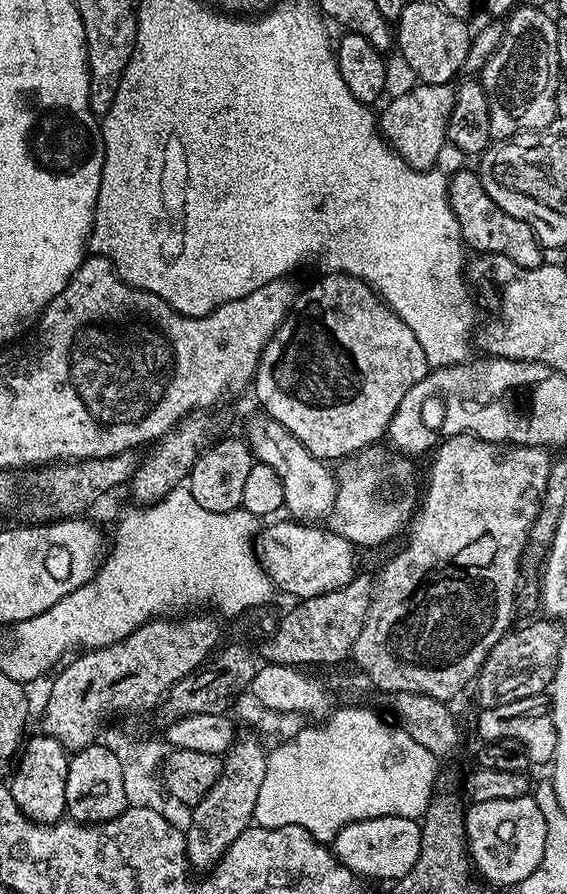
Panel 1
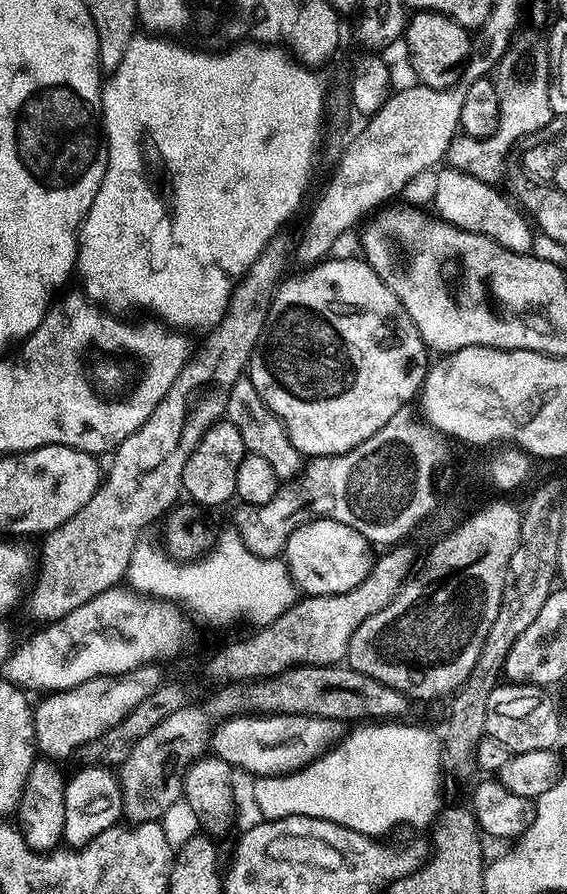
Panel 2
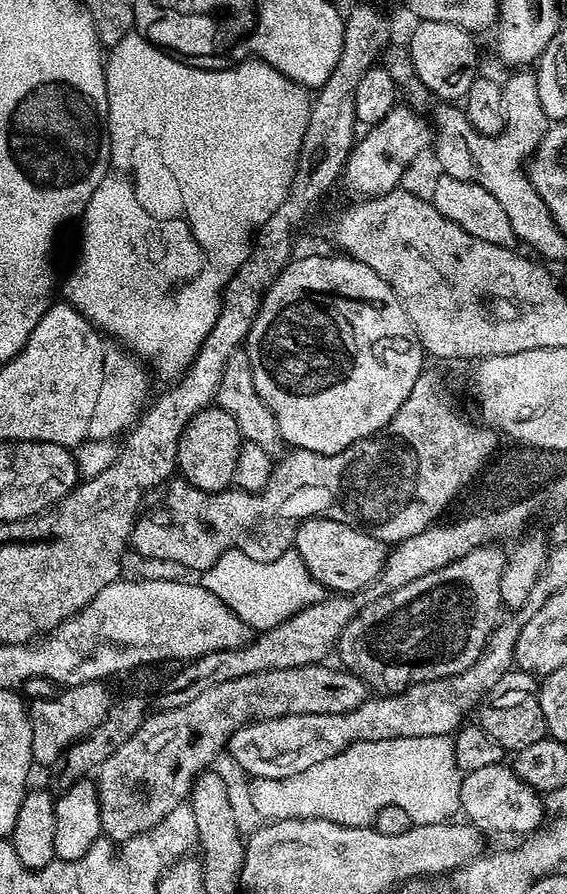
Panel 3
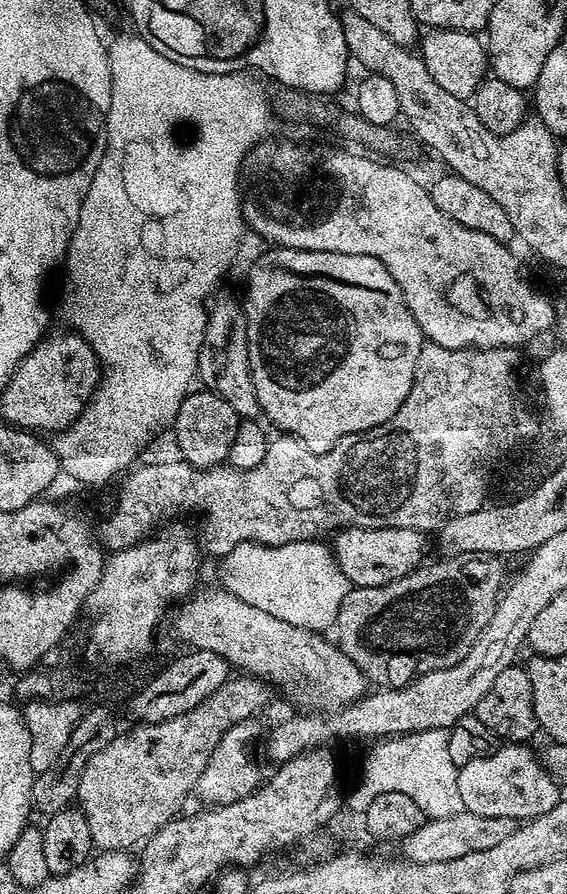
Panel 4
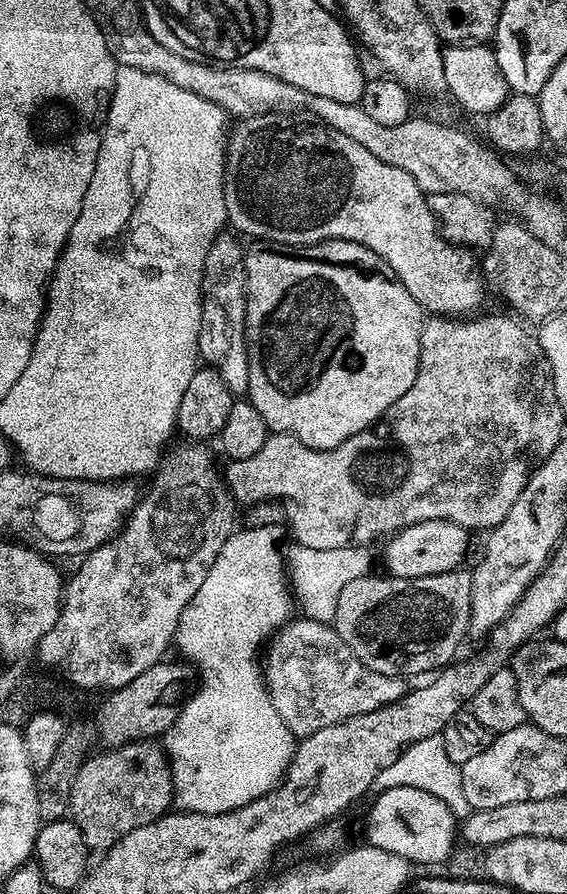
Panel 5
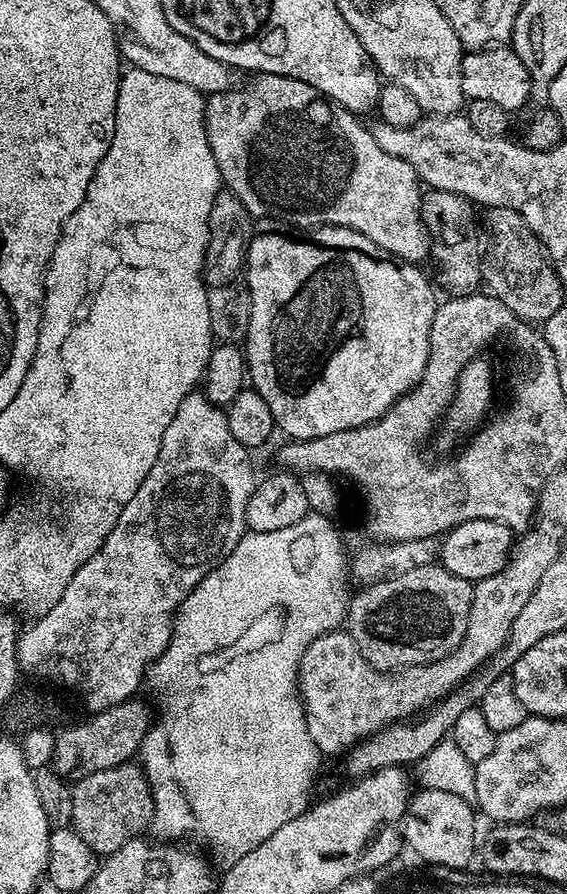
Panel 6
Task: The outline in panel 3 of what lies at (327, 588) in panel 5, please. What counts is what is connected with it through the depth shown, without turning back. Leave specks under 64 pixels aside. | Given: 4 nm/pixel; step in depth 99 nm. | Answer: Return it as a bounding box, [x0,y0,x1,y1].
[202,548,326,630]

